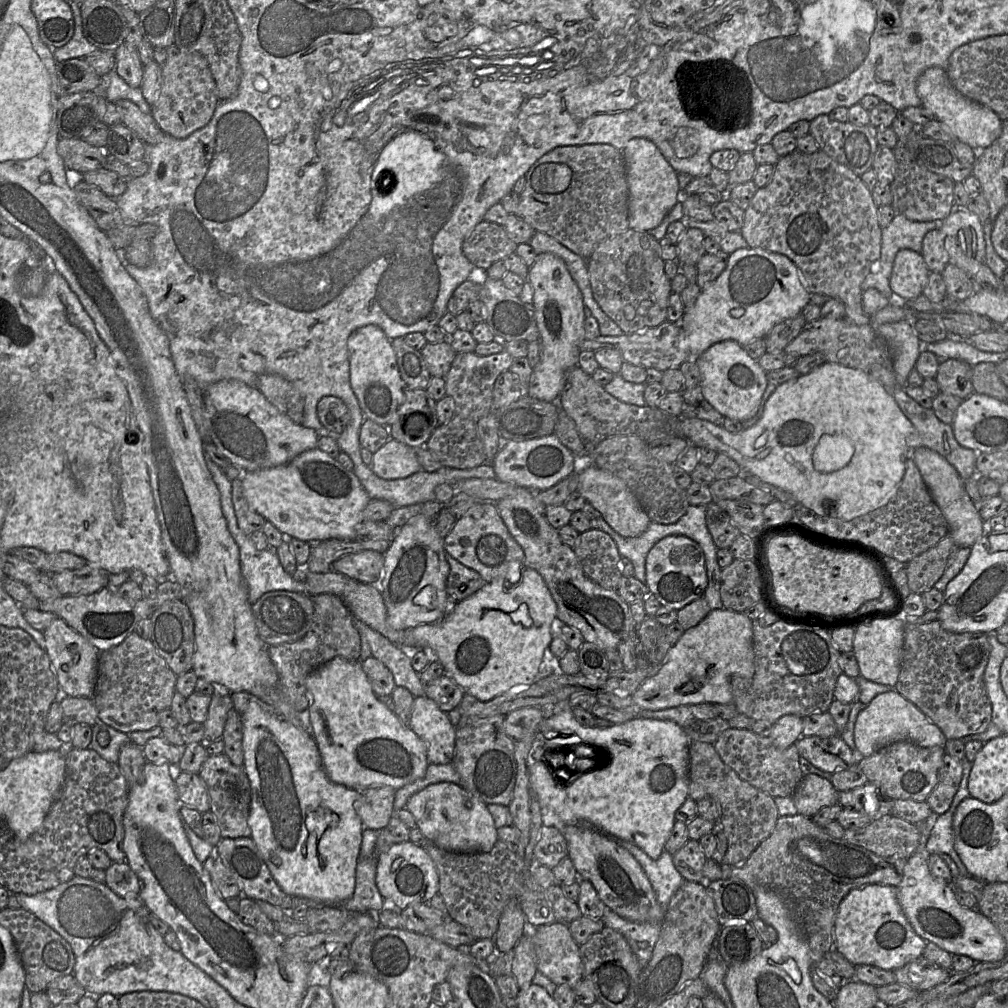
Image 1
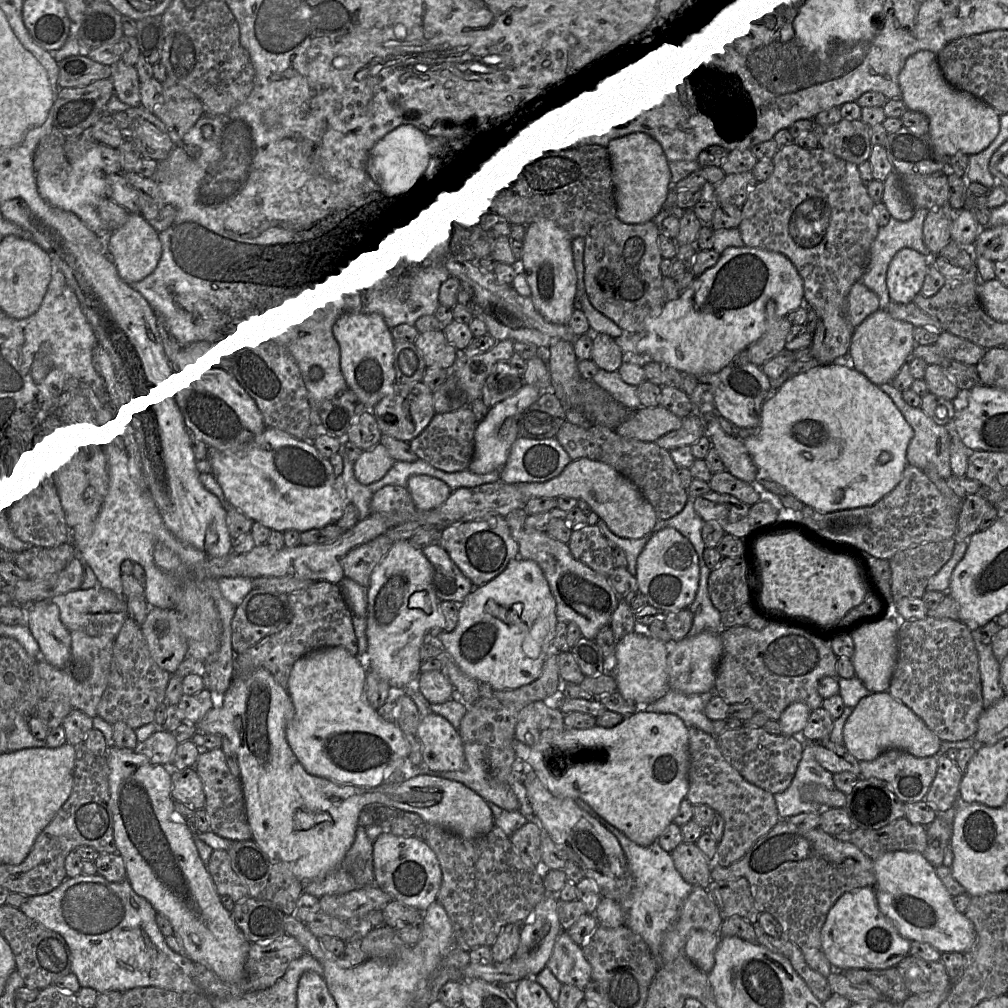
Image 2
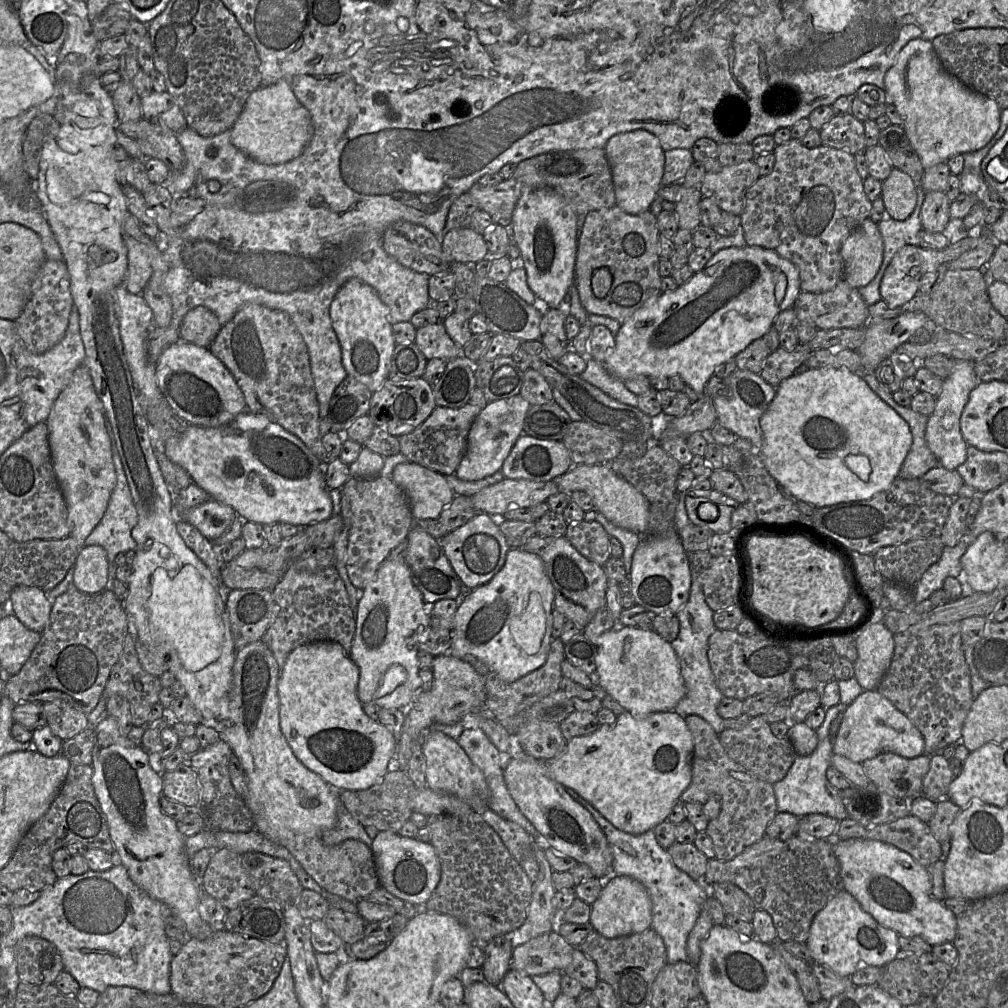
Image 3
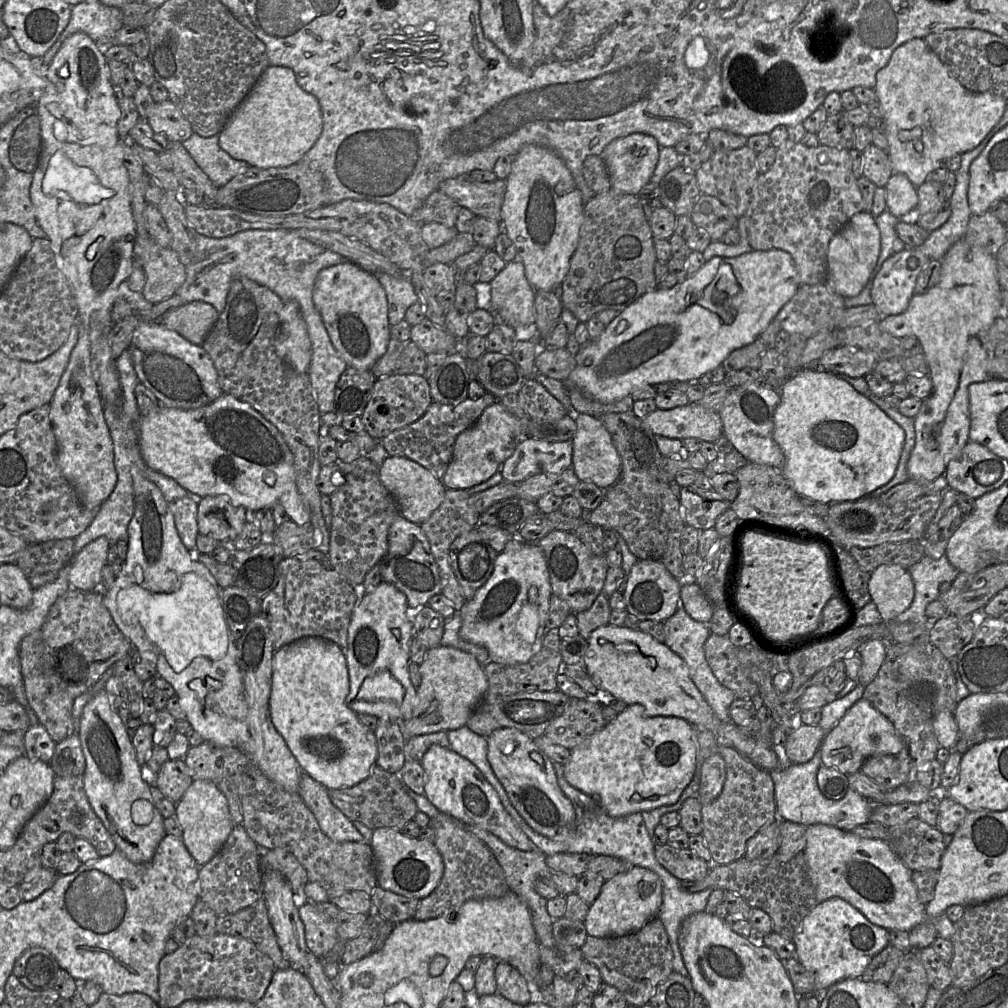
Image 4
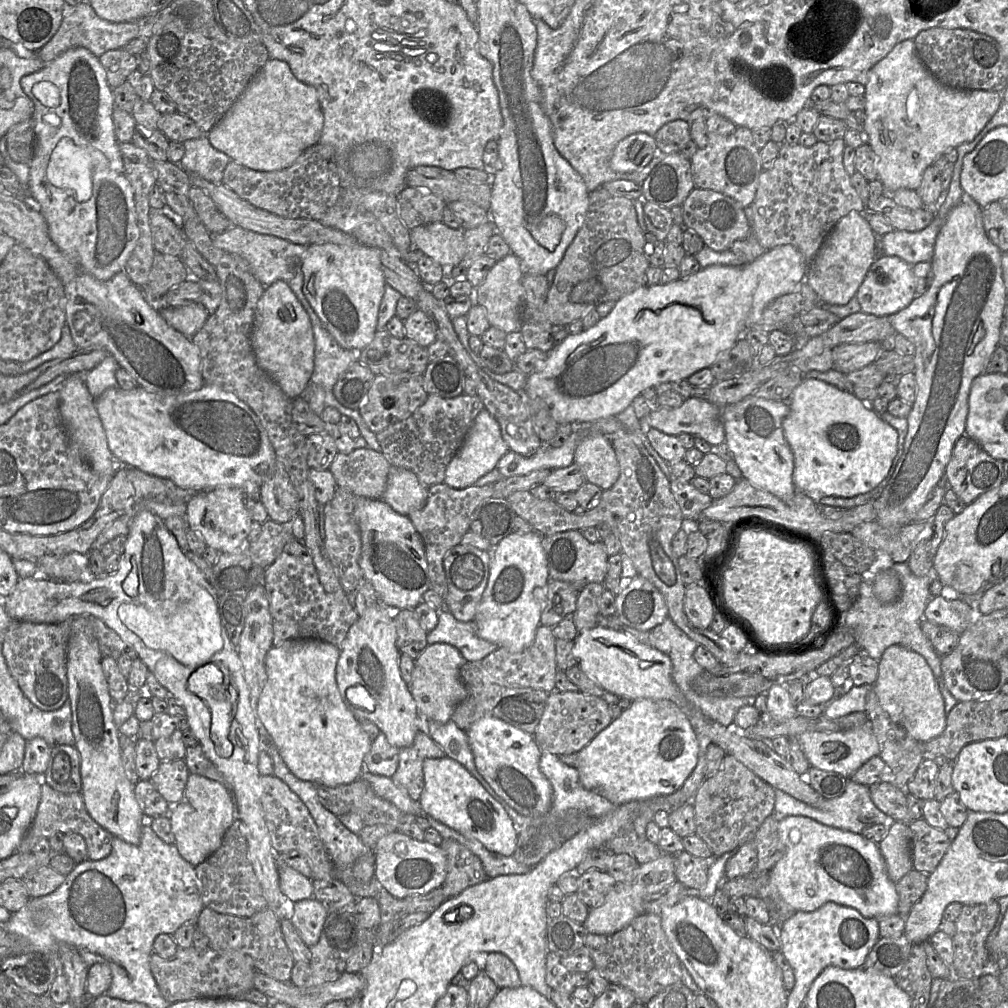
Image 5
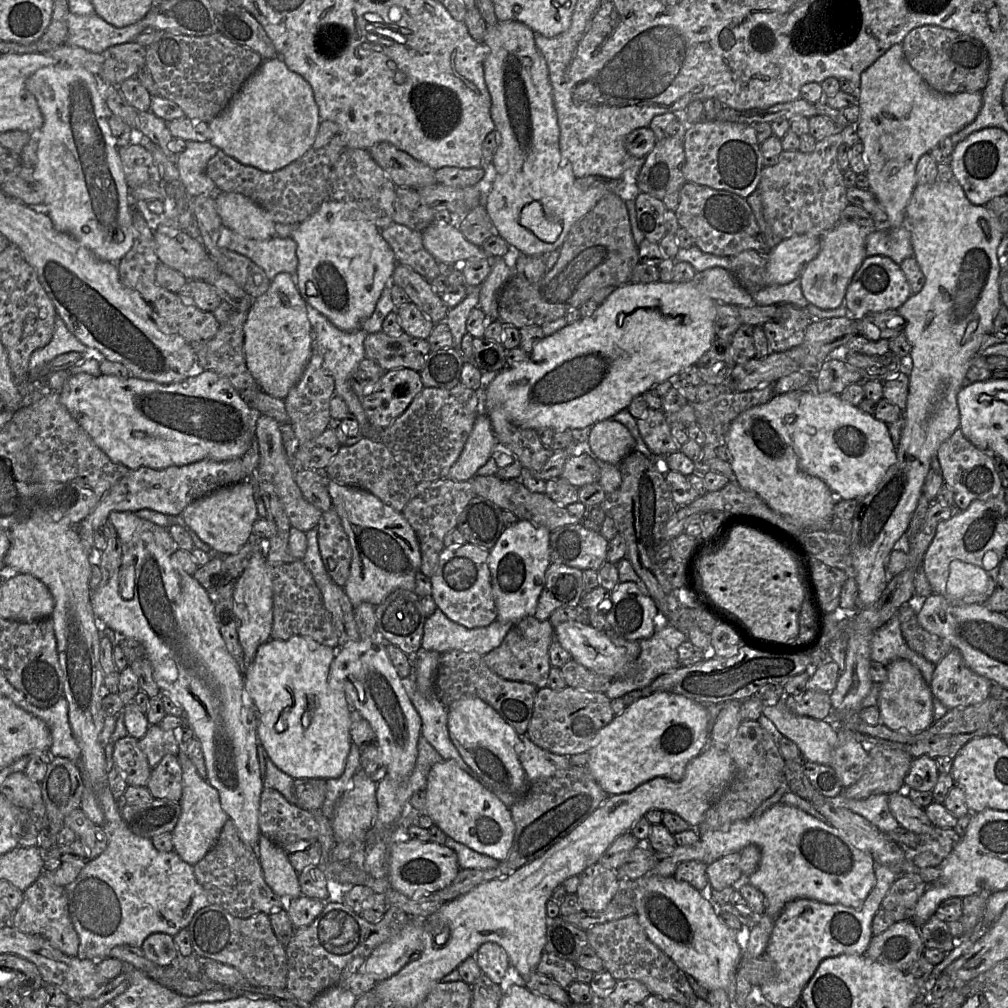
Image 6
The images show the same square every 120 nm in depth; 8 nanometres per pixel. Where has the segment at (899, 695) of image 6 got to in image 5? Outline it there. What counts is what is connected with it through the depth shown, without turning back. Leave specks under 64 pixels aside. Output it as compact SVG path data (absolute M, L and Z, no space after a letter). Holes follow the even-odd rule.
M900 645L888 647L879 660L873 687L883 710L915 740L924 743L944 731L944 699L930 666L920 654Z

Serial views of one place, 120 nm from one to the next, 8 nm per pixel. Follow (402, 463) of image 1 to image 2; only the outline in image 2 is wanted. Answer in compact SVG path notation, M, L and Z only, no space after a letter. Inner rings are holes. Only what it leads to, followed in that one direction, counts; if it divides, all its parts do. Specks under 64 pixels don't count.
M378 444L370 450L363 451L353 463L355 478L363 485L370 485L382 479L394 463L395 459L387 449Z

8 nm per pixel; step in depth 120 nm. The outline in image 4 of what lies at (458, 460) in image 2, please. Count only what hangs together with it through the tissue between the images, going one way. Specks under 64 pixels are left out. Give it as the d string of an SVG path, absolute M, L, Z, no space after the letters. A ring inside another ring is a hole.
M490 393L478 399L465 399L457 405L443 404L433 401L425 414L417 421L397 429L383 437L379 442L389 457L399 456L413 460L442 480L452 459L456 438L471 427L481 416L484 409L497 401Z

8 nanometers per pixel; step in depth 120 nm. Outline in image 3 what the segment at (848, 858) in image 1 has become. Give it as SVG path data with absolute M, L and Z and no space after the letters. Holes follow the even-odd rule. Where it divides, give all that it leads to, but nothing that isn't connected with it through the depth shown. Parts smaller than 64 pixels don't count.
M797 835L784 841L764 836L732 860L709 859L702 883L732 883L738 886L750 897L756 910L764 910L771 916L778 936L777 941L795 941L803 944L809 937L814 916L844 890L840 864L833 851L833 841L815 838L805 840Z

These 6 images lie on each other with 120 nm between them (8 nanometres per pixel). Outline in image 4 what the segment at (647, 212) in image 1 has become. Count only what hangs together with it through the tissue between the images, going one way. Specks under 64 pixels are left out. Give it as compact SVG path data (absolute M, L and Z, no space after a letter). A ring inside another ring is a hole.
M632 133L607 144L600 157L606 165L612 189L622 194L638 195L650 182L659 159L659 150L657 140L643 133Z

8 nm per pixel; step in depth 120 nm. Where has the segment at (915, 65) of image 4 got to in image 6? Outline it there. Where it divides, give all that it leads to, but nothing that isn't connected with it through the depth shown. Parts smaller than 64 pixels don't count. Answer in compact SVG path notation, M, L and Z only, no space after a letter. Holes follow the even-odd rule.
M899 43L891 46L863 71L858 88L858 104L860 116L856 127L865 150L868 189L887 214L887 220L875 223L875 229L904 226L906 208L917 186L916 167L920 157L937 147L942 139L957 133L976 119L982 107L982 93L944 94L932 89L908 63L902 43Z

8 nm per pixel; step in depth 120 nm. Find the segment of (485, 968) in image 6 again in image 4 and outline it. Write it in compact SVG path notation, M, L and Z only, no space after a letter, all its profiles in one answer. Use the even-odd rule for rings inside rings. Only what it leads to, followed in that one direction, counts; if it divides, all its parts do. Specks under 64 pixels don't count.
M498 961L495 968L497 993L518 1005L531 1002L531 994L526 980L512 965Z

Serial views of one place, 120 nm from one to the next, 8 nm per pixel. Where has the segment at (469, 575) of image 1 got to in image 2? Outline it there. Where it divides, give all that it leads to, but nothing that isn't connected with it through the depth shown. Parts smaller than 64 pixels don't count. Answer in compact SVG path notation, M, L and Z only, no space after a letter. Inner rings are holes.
M434 543L422 549L433 567L433 584L441 601L462 603L475 587L452 560L448 552Z

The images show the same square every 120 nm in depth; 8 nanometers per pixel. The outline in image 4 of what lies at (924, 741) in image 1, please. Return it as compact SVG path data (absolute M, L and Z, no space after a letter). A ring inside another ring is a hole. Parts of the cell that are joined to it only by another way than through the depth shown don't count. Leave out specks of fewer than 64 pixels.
M868 700L857 701L838 724L823 738L819 747L822 765L835 768L845 775L860 770L863 762L878 755L897 755L903 748L903 741L892 722L881 714Z

